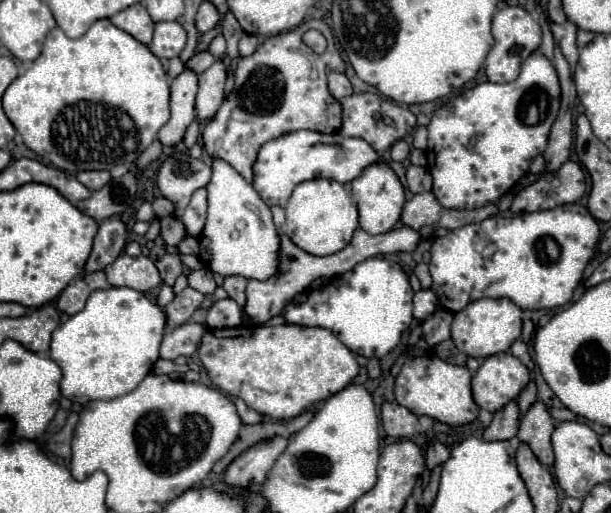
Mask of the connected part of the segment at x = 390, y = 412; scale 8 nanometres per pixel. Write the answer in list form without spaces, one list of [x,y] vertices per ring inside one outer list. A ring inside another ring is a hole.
[[[383,403],[381,407],[381,423],[387,435],[391,437],[413,437],[417,433],[425,433],[433,427],[433,419],[417,417],[409,409],[401,407],[399,403]]]

